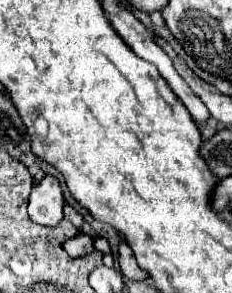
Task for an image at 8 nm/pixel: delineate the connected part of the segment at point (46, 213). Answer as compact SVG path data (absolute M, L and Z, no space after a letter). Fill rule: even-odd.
M44 176L38 184L32 186L28 214L36 224L56 226L62 220L64 196L60 182L54 176Z

